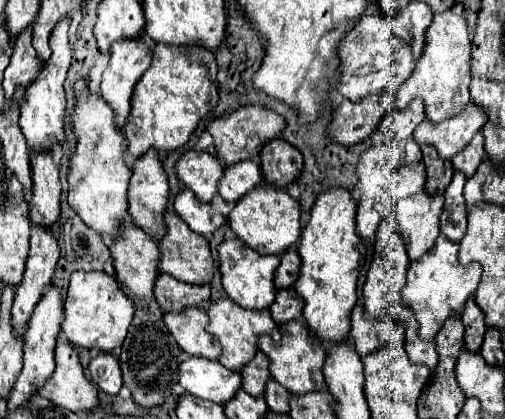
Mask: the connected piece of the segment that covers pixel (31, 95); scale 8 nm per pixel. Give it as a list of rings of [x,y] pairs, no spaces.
[[[61,18],[57,26],[51,32],[49,46],[51,46],[51,58],[43,64],[37,78],[25,88],[25,98],[21,102],[21,130],[25,138],[29,140],[31,150],[51,150],[53,144],[65,142],[65,130],[63,130],[63,118],[65,118],[65,90],[63,82],[71,64],[71,46],[69,46],[69,18]]]

